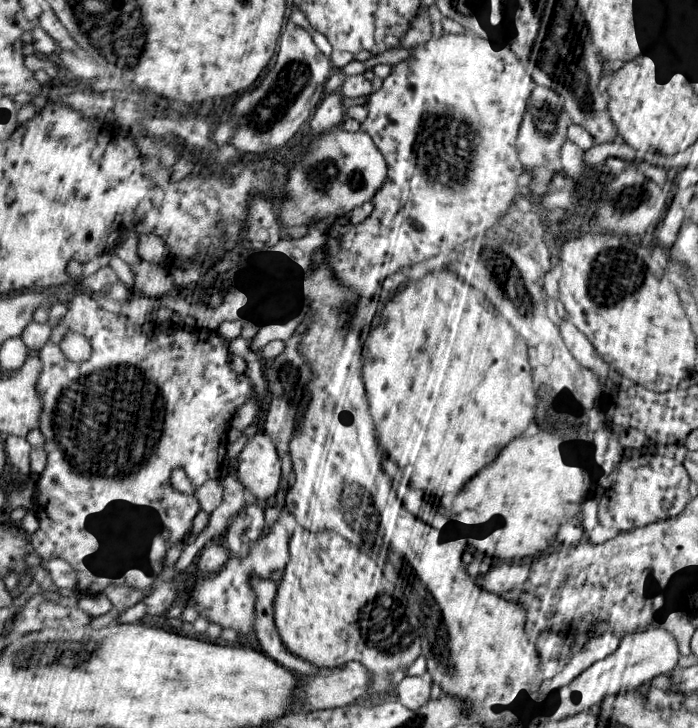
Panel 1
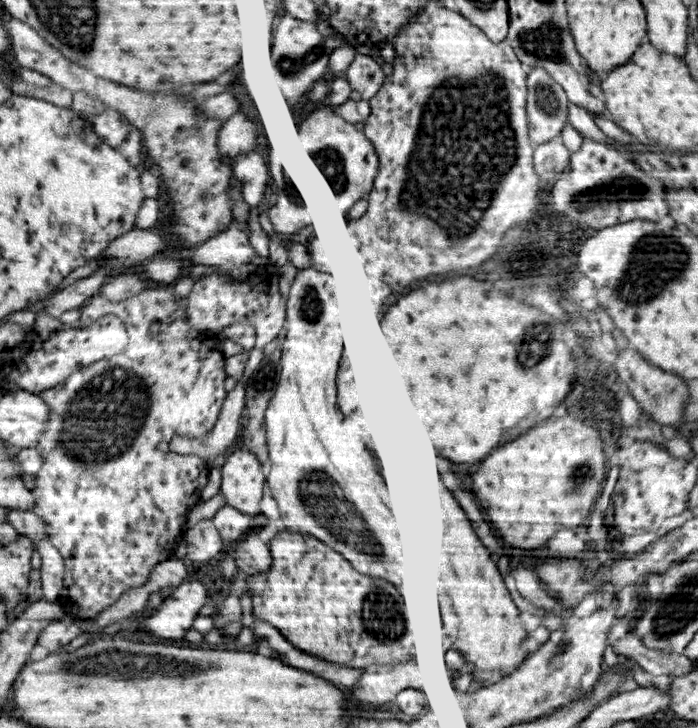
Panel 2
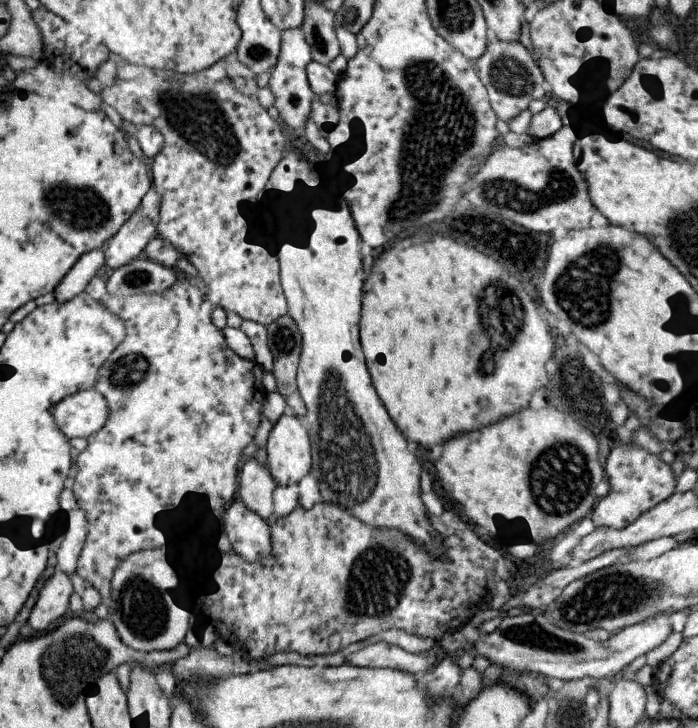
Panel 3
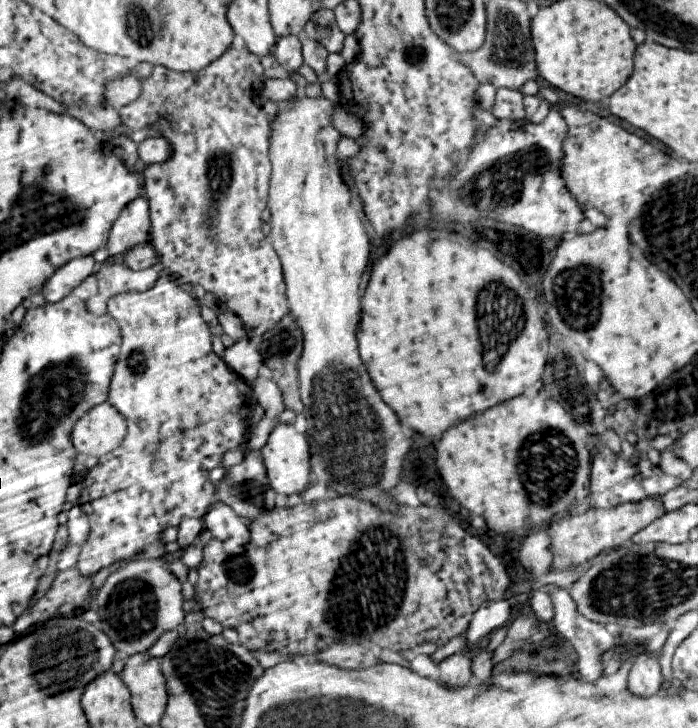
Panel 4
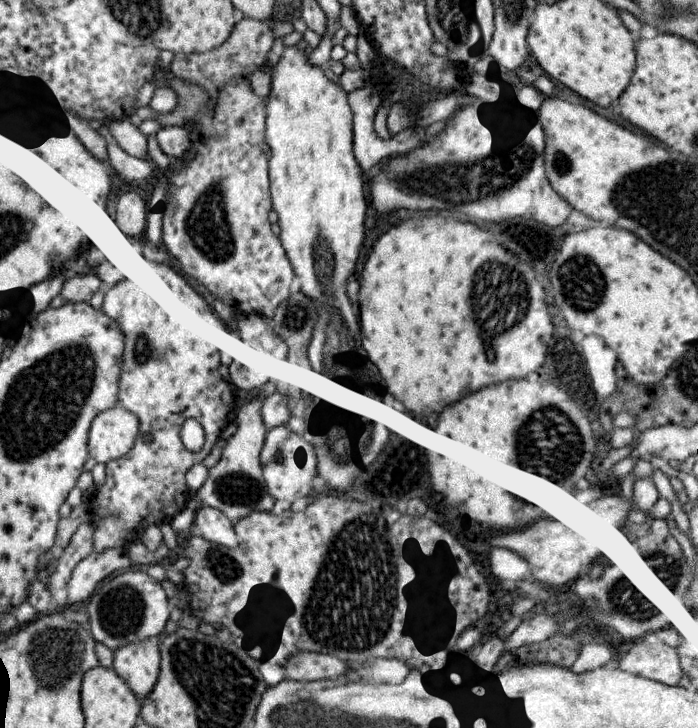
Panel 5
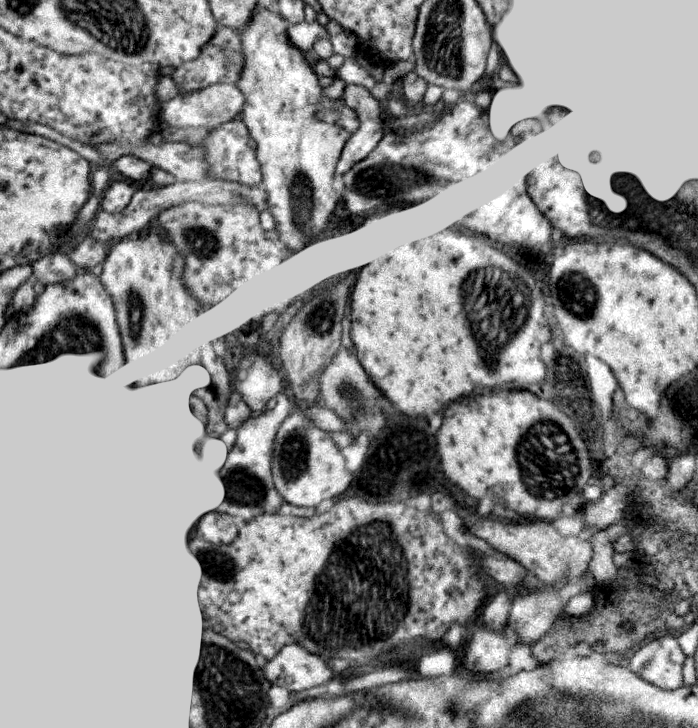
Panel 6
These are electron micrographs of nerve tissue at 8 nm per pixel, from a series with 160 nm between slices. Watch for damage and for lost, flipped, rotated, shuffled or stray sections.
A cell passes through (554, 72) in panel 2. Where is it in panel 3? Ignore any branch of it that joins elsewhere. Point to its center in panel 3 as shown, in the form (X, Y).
(503, 13)

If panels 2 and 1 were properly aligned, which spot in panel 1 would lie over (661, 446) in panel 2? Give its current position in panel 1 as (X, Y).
(640, 440)

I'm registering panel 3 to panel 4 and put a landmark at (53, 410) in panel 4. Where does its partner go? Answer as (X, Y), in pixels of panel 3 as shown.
(51, 401)

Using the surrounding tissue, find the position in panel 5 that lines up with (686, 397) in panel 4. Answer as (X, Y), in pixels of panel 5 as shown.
(694, 384)

